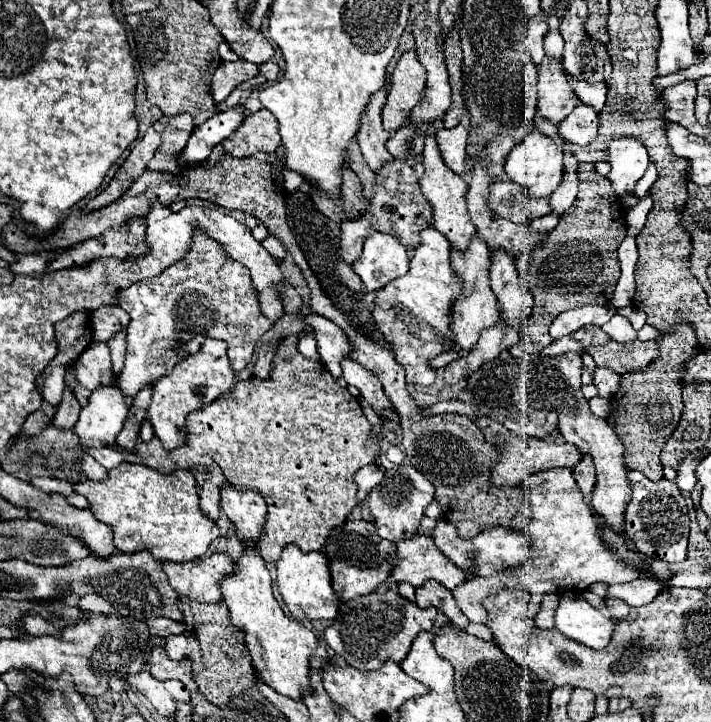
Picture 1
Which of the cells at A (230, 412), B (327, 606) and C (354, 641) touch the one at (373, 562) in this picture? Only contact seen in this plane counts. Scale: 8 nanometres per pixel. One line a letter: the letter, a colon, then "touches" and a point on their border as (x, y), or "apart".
A: touches (330, 532)
B: touches (330, 575)
C: touches (360, 596)

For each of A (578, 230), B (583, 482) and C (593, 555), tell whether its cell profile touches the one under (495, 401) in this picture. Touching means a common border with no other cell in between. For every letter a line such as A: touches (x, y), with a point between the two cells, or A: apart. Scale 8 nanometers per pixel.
A: touches (514, 355)
B: touches (594, 471)
C: touches (592, 508)

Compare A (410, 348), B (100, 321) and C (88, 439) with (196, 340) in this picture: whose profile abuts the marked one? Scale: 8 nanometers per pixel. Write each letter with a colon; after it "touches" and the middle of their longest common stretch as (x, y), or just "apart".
A: apart
B: touches (125, 312)
C: touches (121, 389)

